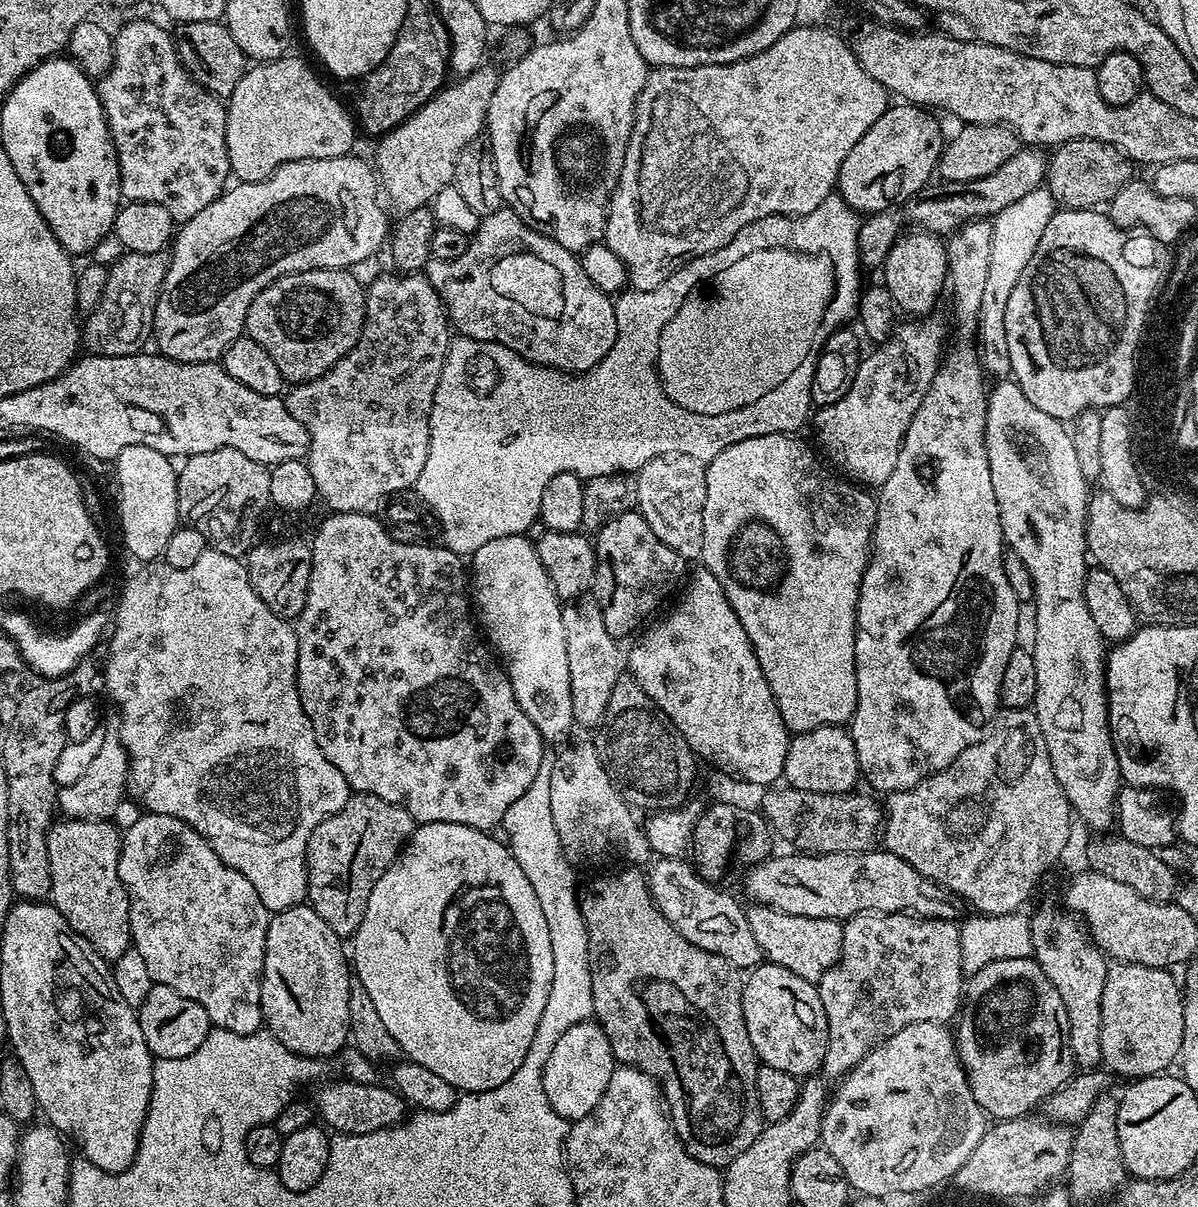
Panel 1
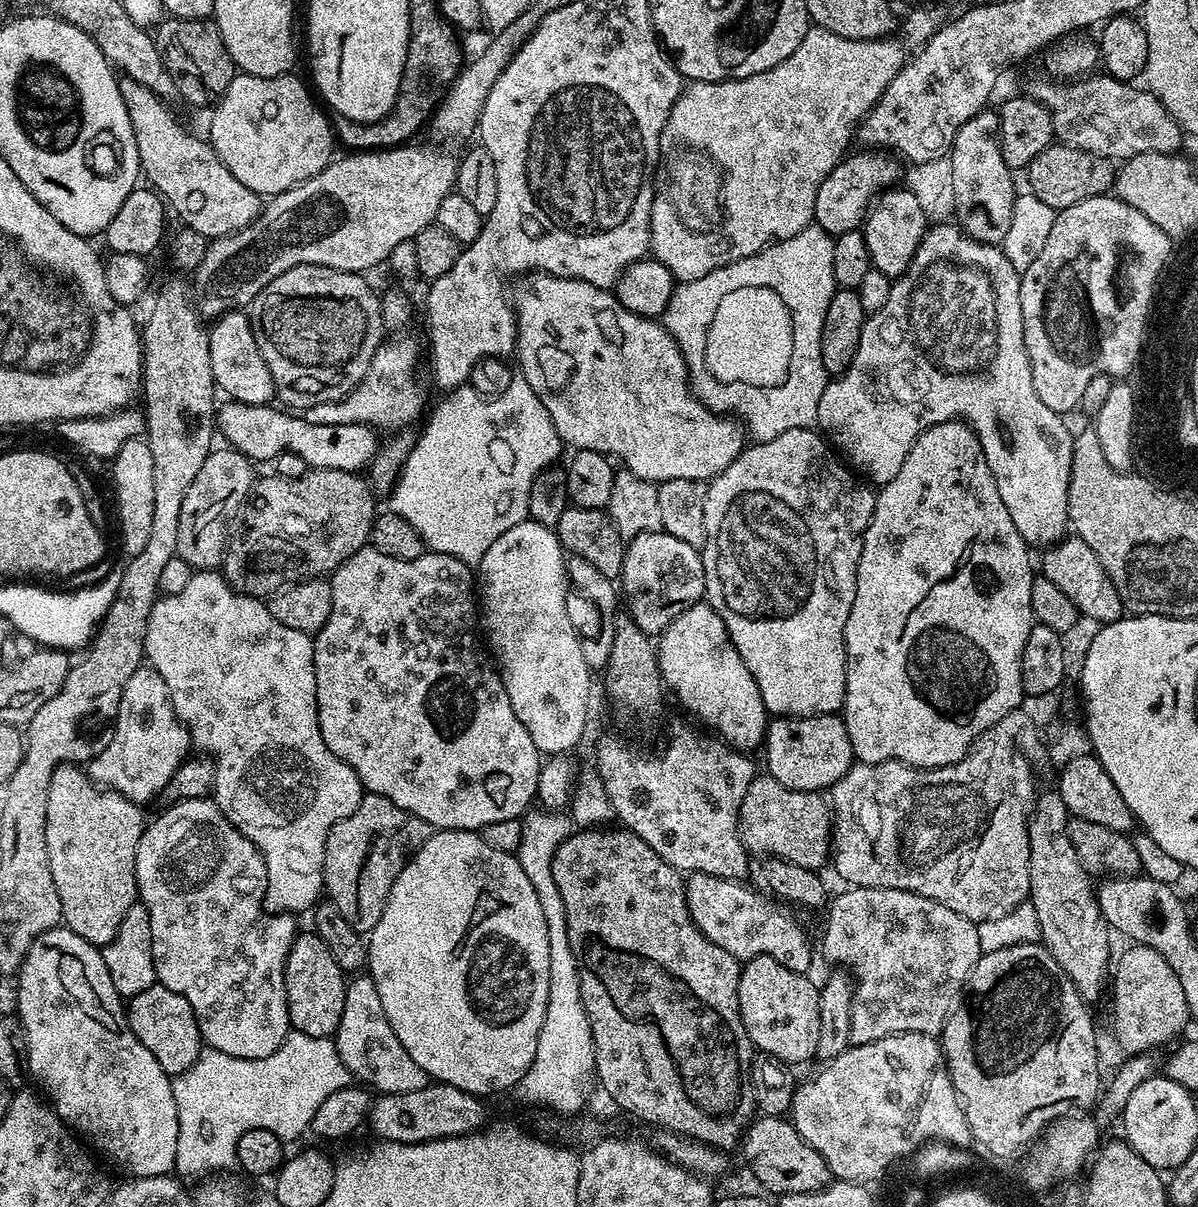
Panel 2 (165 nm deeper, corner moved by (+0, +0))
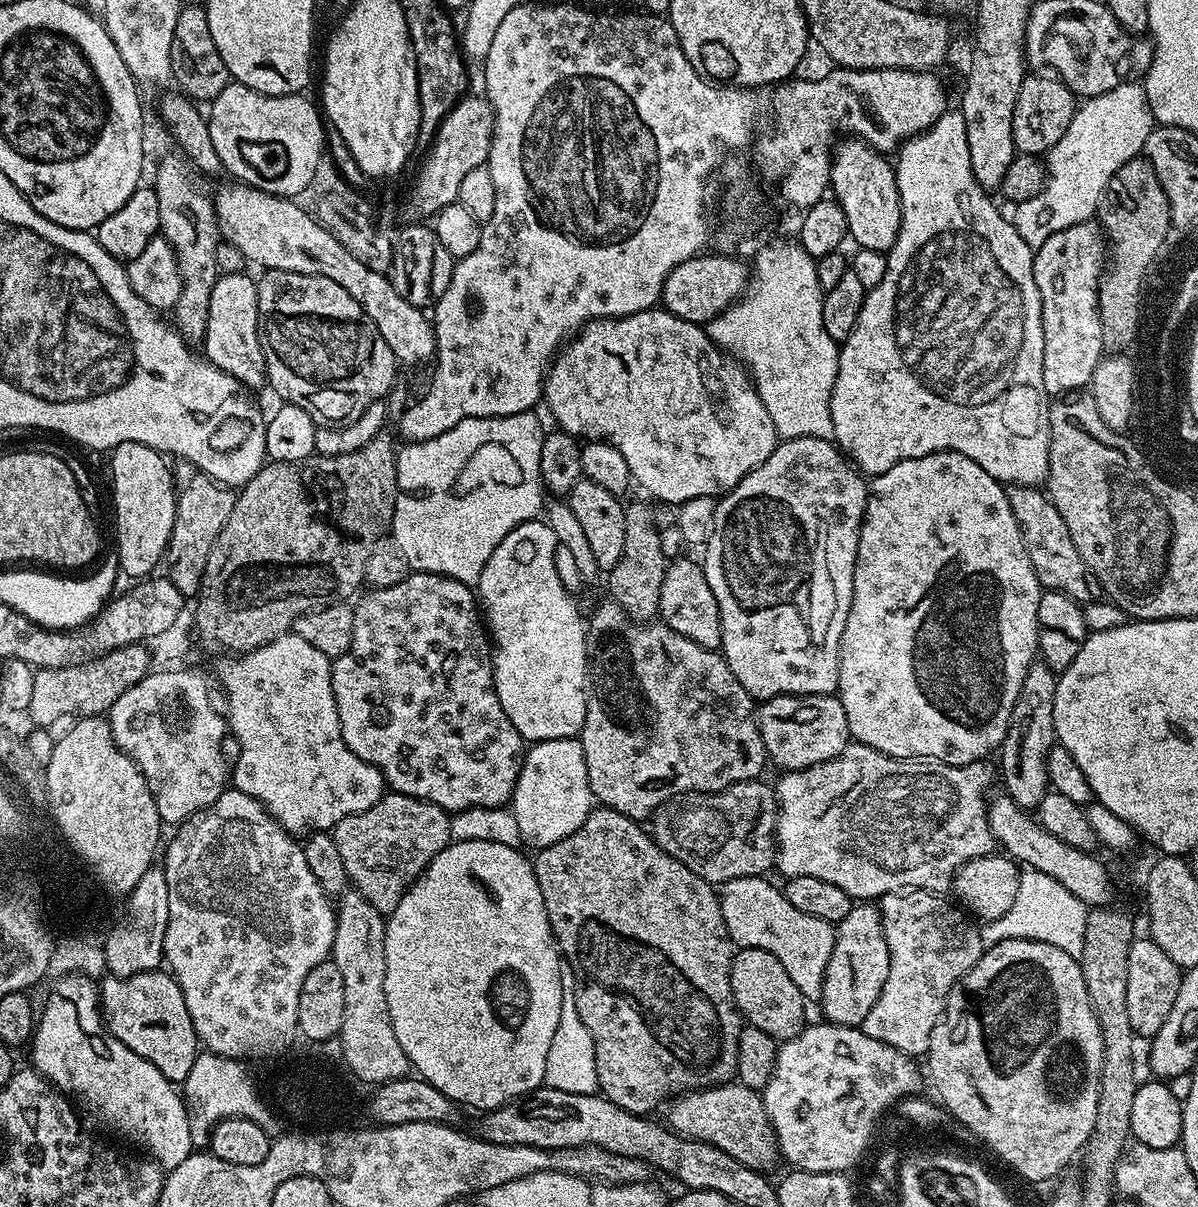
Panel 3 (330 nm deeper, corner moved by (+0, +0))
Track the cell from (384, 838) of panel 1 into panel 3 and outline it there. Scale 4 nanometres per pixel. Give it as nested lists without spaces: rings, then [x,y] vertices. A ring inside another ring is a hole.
[[[394,791],[381,796],[377,804],[370,806],[370,810],[342,818],[342,822],[331,829],[331,834],[342,854],[342,866],[346,866],[351,887],[382,914],[391,914],[395,910],[404,897],[404,891],[424,873],[424,867],[453,841],[449,813],[428,800],[419,800]]]

